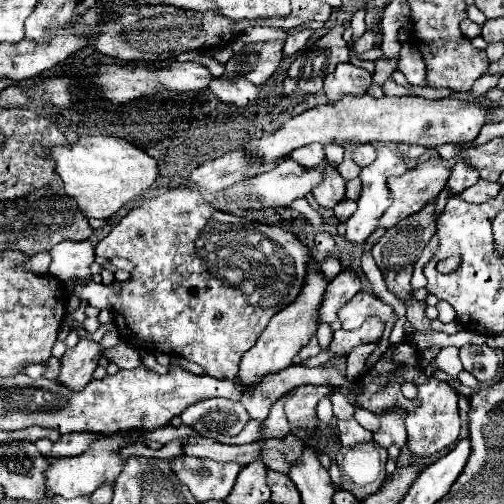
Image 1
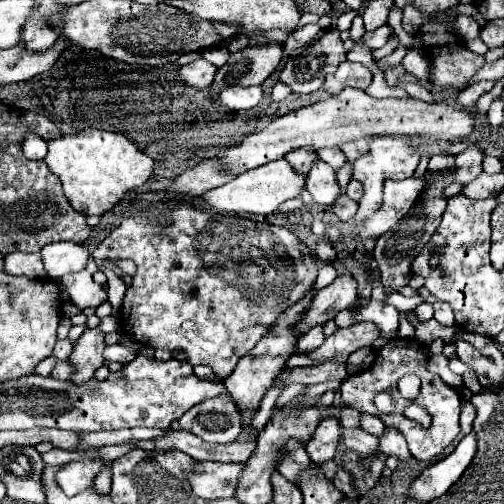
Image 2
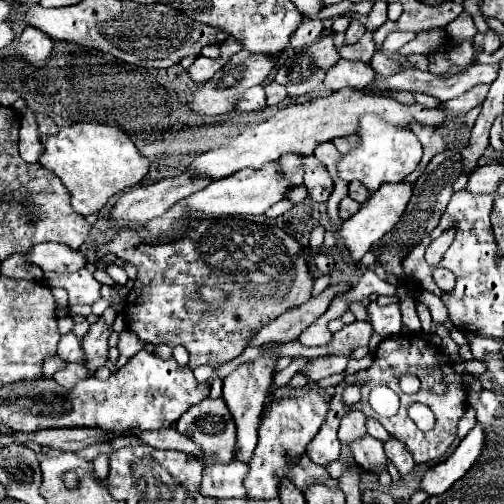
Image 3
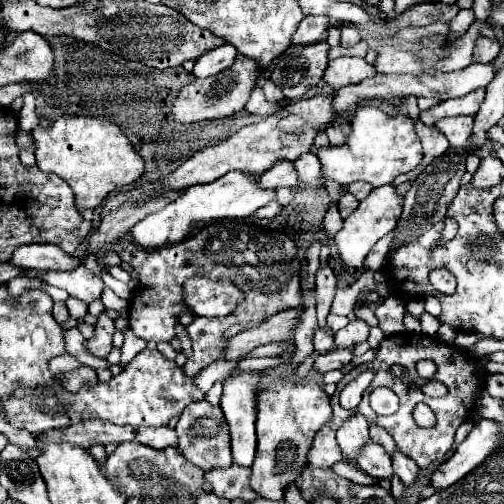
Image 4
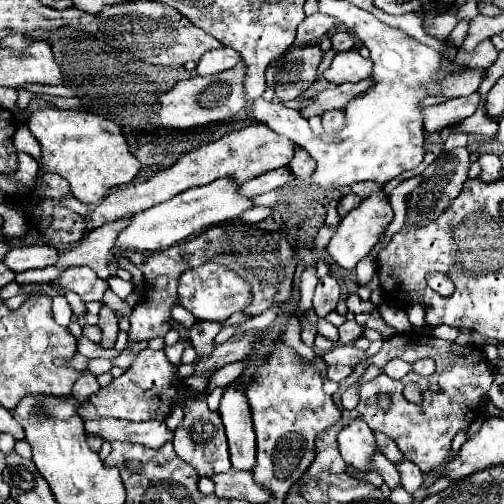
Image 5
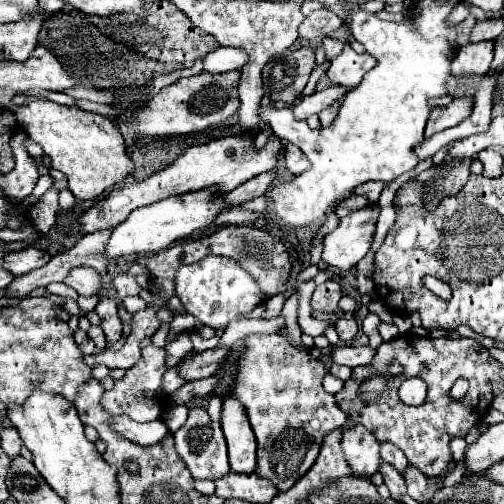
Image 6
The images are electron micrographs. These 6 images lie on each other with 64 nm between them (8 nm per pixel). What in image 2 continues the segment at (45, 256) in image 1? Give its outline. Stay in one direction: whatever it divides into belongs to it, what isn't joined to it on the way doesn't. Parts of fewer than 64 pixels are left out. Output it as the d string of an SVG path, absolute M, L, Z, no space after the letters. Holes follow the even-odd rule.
M14 252L6 256L4 270L14 276L30 276L30 278L44 278L44 262L40 254L24 254L24 252Z

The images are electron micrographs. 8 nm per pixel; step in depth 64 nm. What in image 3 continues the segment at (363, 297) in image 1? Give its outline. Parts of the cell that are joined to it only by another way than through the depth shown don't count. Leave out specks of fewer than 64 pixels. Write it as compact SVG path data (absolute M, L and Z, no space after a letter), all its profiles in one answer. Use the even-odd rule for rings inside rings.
M370 302L366 310L368 310L368 318L370 318L374 331L383 339L400 334L402 329L400 306L396 304L378 306L378 302Z

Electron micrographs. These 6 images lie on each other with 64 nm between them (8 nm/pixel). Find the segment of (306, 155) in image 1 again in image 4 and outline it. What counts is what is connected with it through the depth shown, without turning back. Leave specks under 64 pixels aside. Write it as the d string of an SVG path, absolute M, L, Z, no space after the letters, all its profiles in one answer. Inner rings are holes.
M278 160L266 174L262 174L264 188L280 188L280 186L298 186L298 172L292 160Z

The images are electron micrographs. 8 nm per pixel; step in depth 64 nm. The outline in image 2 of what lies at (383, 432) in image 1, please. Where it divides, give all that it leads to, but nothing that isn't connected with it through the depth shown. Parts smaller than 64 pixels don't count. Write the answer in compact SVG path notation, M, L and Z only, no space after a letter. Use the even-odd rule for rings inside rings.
M386 426L384 434L378 440L380 440L380 450L384 454L394 454L402 462L408 462L412 458L412 454L408 452L408 446L406 446L406 438L396 428Z

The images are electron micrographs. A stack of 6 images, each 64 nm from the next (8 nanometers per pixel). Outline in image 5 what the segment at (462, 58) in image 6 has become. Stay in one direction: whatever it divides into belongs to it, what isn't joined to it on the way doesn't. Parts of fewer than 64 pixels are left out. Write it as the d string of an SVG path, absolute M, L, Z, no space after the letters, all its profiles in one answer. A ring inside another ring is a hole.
M484 40L484 42L480 42L472 52L468 52L468 54L460 54L458 58L456 58L456 64L458 64L458 68L462 70L462 68L488 68L496 58L498 58L498 50L496 50L496 46L490 42L490 40Z

